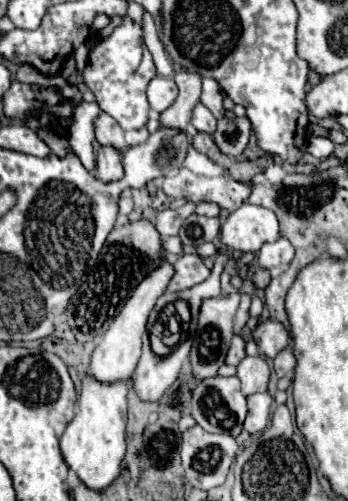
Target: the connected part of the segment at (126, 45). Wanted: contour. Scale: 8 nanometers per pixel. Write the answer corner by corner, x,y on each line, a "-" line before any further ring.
124,17
124,23
120,27
116,27
108,39
102,39
92,49
88,65
84,69
84,83
96,95
96,103
100,105
100,109
104,113
112,115
124,131
142,129
148,121
150,105
146,99
146,87
156,73
140,75
142,57
144,57
142,27
132,23
130,17

